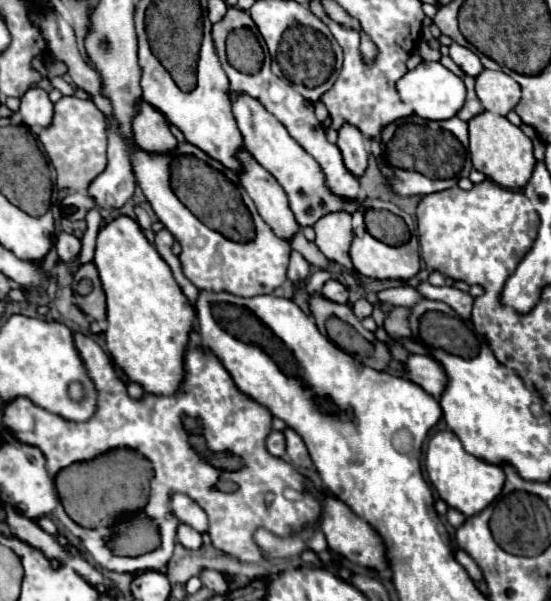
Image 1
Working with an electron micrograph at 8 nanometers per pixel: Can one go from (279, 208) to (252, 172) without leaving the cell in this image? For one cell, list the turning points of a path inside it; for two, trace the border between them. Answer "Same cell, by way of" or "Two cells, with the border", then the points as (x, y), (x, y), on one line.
Same cell, by way of (275, 199), (255, 184)

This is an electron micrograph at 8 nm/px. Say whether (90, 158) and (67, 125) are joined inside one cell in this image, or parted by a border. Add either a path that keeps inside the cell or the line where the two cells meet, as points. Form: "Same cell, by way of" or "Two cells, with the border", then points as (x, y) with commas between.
Same cell, by way of (87, 165)

